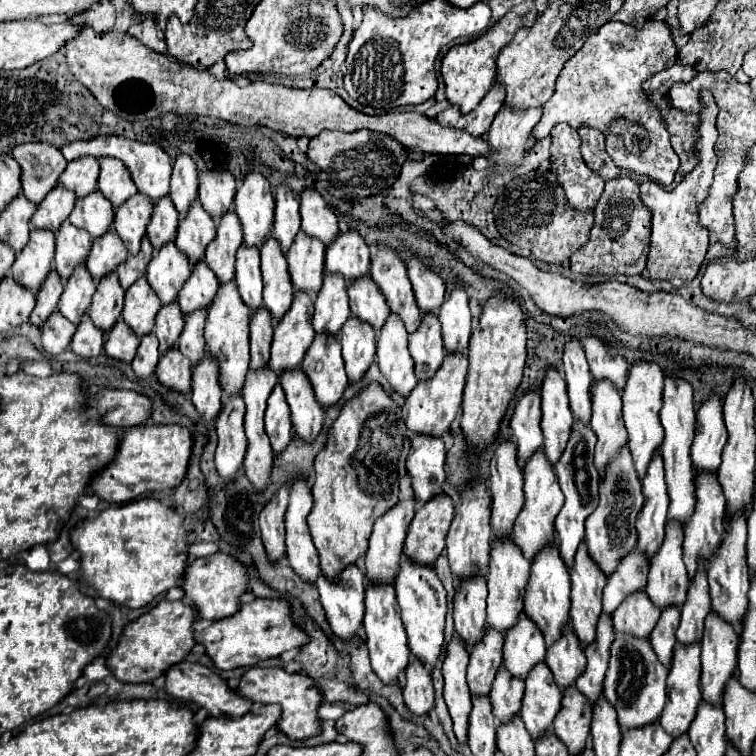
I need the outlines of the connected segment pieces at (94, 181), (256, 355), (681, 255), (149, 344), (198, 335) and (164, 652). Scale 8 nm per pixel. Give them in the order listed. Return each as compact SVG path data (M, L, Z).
M80 157L68 163L66 171L60 175L60 183L72 189L78 197L86 197L98 185L98 159L94 157Z
M260 307L252 313L250 319L250 367L258 369L268 363L270 345L272 345L272 315L266 307Z
M702 91L702 109L700 109L700 123L698 123L698 143L696 143L696 153L698 153L698 165L672 189L664 191L656 181L646 181L640 187L640 197L646 207L652 209L652 241L650 241L650 251L648 251L648 275L652 281L656 279L666 279L674 287L688 285L708 251L708 229L702 227L698 219L698 205L702 199L708 195L712 171L716 167L716 153L714 153L714 143L716 143L716 103L712 99L710 91Z
M154 333L144 335L144 337L140 339L136 357L134 357L134 361L132 361L134 373L136 373L140 379L146 379L148 375L154 373L158 359L160 359L160 353L158 353L158 339L156 339L156 335L154 335Z
M206 309L184 315L184 329L178 339L178 347L192 361L192 365L196 365L206 351L204 319L206 319Z
M160 601L152 611L126 625L118 647L110 653L108 665L114 669L114 677L124 683L146 683L162 677L172 665L184 661L194 641L194 623L198 621L194 605L184 601Z

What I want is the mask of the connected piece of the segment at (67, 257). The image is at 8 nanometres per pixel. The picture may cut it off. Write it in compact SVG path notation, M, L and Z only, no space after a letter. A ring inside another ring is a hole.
M68 219L58 227L54 269L58 271L62 281L68 279L68 275L74 271L78 263L86 261L90 247L92 247L92 237L88 231L74 227Z

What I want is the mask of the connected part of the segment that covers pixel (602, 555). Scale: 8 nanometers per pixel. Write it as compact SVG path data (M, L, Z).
M628 443L622 447L622 451L610 459L604 471L604 479L598 485L600 503L594 509L594 513L586 519L586 545L590 551L590 557L596 559L600 569L608 575L612 573L620 559L634 549L636 545L636 515L642 509L644 497L642 497L642 483L638 481L638 473L632 463L630 447Z

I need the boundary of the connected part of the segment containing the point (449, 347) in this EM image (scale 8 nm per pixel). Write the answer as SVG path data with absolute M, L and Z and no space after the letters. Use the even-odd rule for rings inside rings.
M458 285L448 299L440 307L440 323L442 323L442 337L444 347L450 353L464 353L470 339L470 307L468 295L462 285Z

